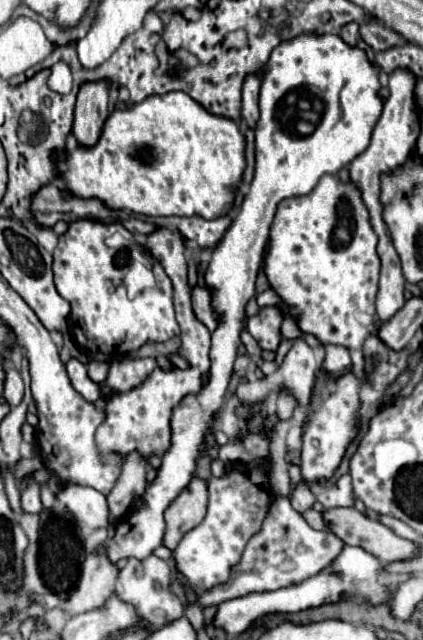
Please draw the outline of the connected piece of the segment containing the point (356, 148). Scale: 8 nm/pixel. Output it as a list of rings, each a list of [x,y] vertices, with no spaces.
[[[300,35],[290,41],[282,41],[270,55],[266,69],[262,73],[260,85],[260,121],[256,125],[256,169],[254,179],[250,183],[248,193],[240,205],[240,211],[232,219],[232,225],[216,245],[212,253],[212,261],[204,273],[206,287],[212,295],[212,307],[218,317],[218,327],[212,333],[212,349],[210,349],[210,371],[202,389],[194,395],[186,395],[172,411],[170,419],[170,447],[162,455],[162,465],[156,471],[156,479],[146,485],[142,495],[142,507],[132,507],[126,511],[126,517],[120,517],[114,525],[114,537],[108,537],[102,545],[102,551],[118,563],[120,559],[146,559],[158,545],[162,545],[164,537],[164,511],[172,505],[172,501],[188,487],[190,479],[196,471],[196,461],[204,449],[206,439],[214,431],[218,423],[218,415],[224,409],[224,395],[228,391],[228,381],[232,375],[232,365],[238,355],[240,333],[246,327],[246,305],[254,297],[254,283],[260,271],[262,253],[268,241],[268,229],[276,213],[276,205],[286,197],[308,195],[318,185],[320,177],[326,173],[338,173],[346,163],[350,163],[356,155],[360,155],[368,147],[368,139],[372,135],[372,127],[380,115],[380,69],[366,59],[366,53],[358,47],[348,47],[340,35]]]

